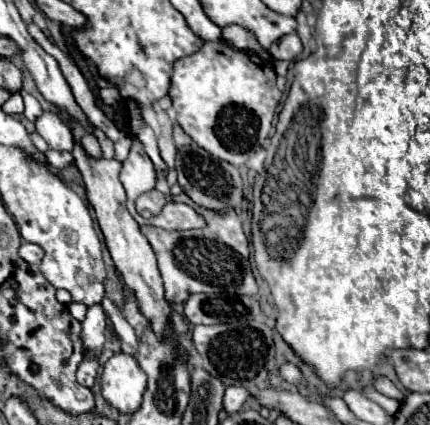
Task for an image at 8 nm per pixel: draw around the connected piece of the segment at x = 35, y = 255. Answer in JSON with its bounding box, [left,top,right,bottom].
[18,243,44,265]

